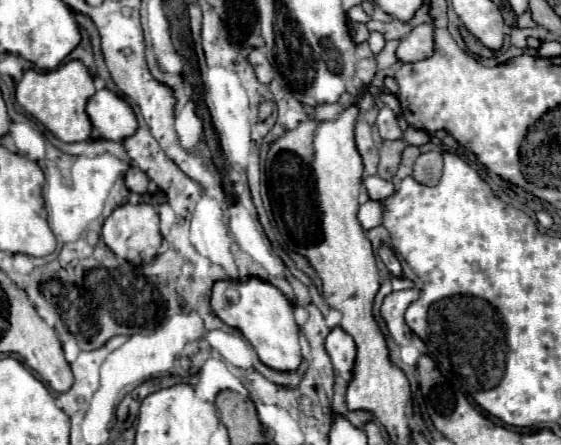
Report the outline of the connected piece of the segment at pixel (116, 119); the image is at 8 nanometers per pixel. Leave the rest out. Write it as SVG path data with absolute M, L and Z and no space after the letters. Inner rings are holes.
M109 89L97 91L87 101L87 115L93 129L111 141L123 141L137 129L137 119L131 107Z

